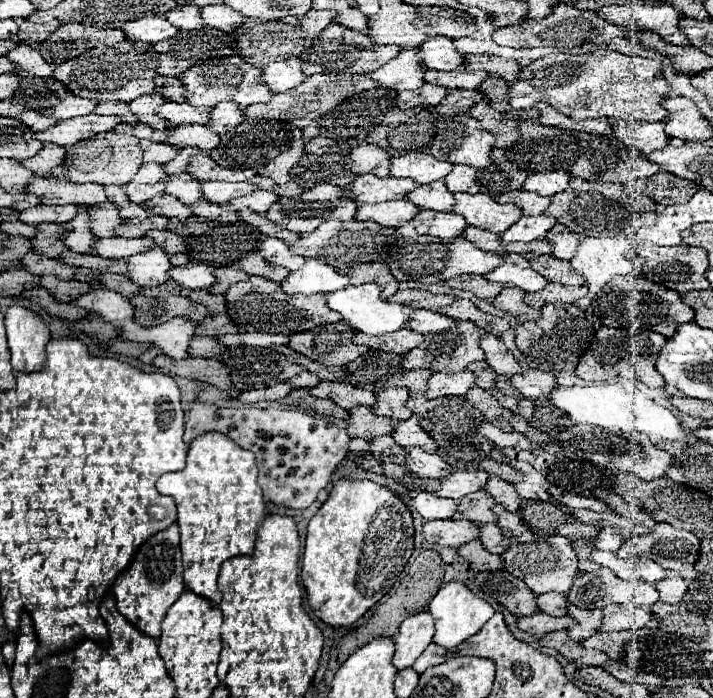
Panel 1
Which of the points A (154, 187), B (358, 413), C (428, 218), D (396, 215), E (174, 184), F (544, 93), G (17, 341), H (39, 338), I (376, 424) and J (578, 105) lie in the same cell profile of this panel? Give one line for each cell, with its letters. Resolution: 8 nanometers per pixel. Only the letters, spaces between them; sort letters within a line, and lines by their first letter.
A
B I
C
D
E
F J
G H

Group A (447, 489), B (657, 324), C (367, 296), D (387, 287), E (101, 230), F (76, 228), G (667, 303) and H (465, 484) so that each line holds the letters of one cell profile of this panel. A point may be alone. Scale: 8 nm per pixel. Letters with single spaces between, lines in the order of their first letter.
A H
B G
C
D
E
F

